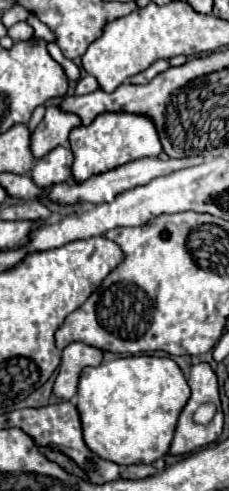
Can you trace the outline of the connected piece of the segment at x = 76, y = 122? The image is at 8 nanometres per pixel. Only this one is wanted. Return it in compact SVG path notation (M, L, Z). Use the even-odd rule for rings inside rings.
M48 106L44 120L38 124L38 128L32 134L30 150L34 160L44 158L44 154L54 150L56 146L66 146L68 134L76 126L80 126L80 118L76 114L62 112L58 106Z

